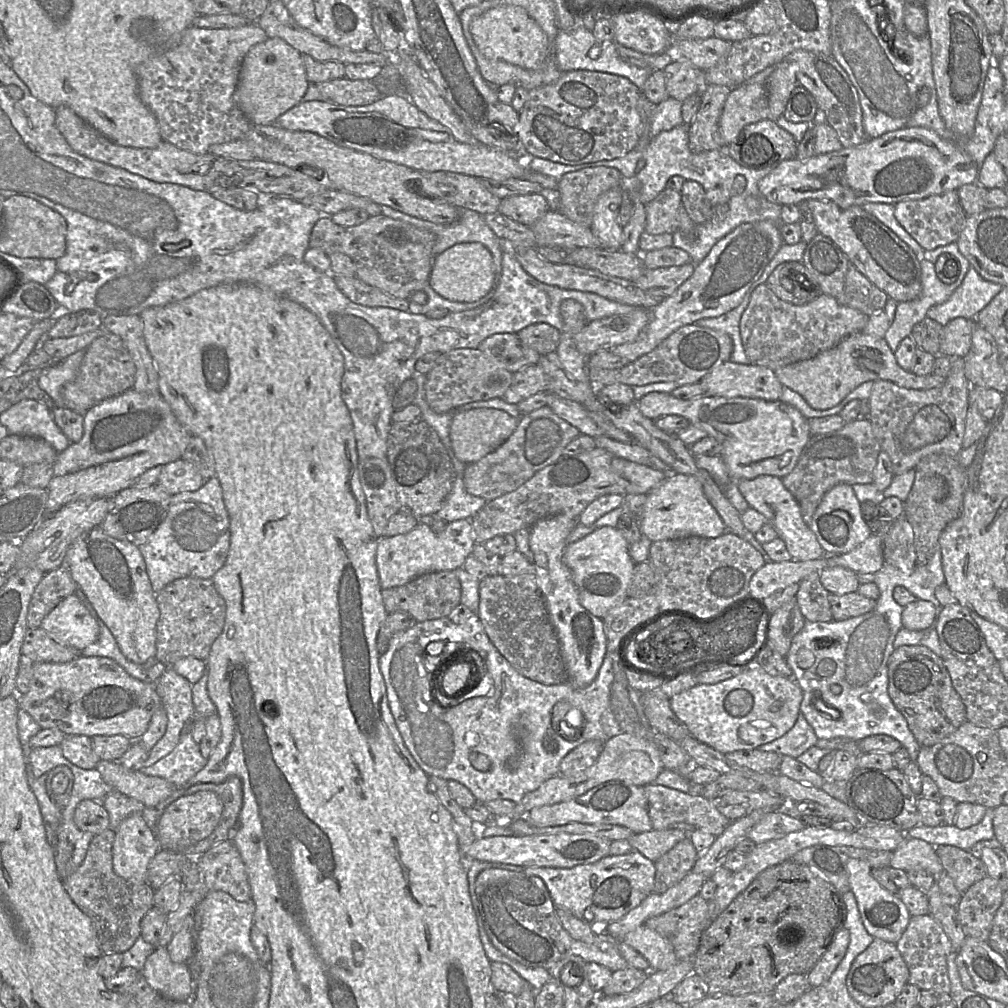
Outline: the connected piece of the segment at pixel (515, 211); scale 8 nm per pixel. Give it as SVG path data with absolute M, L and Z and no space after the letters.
M540 193L508 197L502 200L498 212L527 226L534 224L549 210Z

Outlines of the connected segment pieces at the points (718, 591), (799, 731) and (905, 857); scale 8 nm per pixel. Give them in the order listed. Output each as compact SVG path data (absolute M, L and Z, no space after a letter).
M728 530L716 538L691 536L652 542L648 560L635 566L632 580L627 589L627 597L619 605L611 608L602 618L607 638L607 652L612 654L613 663L619 642L639 624L674 611L687 612L702 621L711 622L733 603L750 599L749 582L764 563L764 558L759 551L749 542Z
M800 712L796 723L787 733L772 742L760 745L758 749L766 752L775 752L796 759L814 746L817 741L818 738L813 728Z
M906 837L893 852L890 867L906 872L924 870L933 875L934 881L938 880L944 873L935 847L924 840L911 837Z

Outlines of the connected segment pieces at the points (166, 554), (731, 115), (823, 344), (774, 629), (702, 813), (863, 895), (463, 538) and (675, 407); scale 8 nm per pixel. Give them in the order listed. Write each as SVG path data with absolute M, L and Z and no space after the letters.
M215 476L205 480L195 491L182 492L171 496L164 520L148 538L139 546L139 551L146 565L146 572L155 593L161 591L172 581L185 577L212 579L223 566L230 546L230 520L223 500L223 492Z
M743 83L732 88L719 119L722 149L735 141L745 126L766 118L769 104L765 83Z
M765 283L759 284L752 292L741 317L740 334L749 363L775 371L814 358L849 335L862 332L868 318L866 314L841 305L835 298L823 293L803 305L788 303L779 299Z
M793 597L771 614L768 645L785 658L793 637L802 629L805 621L798 602Z
M648 784L643 787L643 790L647 799L648 815L654 830L677 828L687 832L689 838L692 831L700 829L717 837L731 822L712 805L711 801L702 796L692 796L657 784Z
M850 858L847 863L850 889L857 900L860 917L867 932L874 938L897 944L905 932L910 914L902 900L883 888L871 875L867 861Z
M460 519L449 522L440 533L434 532L428 523L428 520L419 520L418 524L406 534L399 534L392 537L379 537L375 560L381 589L402 586L416 577L431 572L454 571L461 568L465 559L472 554L476 540L474 539L474 529L470 519Z
M651 392L636 404L640 412L652 421L666 415L681 416L689 424L703 430L706 435L717 439L722 445L720 455L734 482L761 475L782 479L793 470L811 437L809 419L781 400L766 401L758 398L709 395L682 400L671 394Z

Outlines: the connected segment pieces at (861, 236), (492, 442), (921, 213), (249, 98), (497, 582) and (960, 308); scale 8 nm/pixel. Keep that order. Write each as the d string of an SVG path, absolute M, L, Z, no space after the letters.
M809 200L817 232L830 238L876 287L895 301L911 301L922 292L921 262L892 230L860 206L841 207L832 201Z
M477 408L455 413L450 425L450 439L455 457L466 465L479 461L511 436L518 421L518 418L499 409Z
M958 190L898 202L894 205L894 214L900 225L925 251L956 242L968 217L961 206Z
M268 38L244 56L234 100L253 126L270 125L303 101L309 84L301 53L281 38Z
M534 571L514 575L487 575L479 581L478 618L498 651L524 677L544 685L569 683L556 630L550 620Z
M970 267L961 285L945 302L931 307L926 317L943 326L957 317L975 319L1001 289L1001 285L985 280Z

